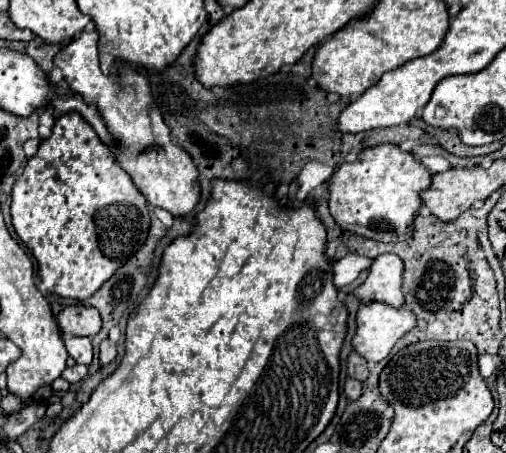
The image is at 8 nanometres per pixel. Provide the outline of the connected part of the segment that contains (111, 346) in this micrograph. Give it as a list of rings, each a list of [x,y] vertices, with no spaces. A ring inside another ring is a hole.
[[[110,338],[102,340],[102,342],[100,342],[100,362],[106,366],[106,364],[110,364],[114,358],[116,358],[116,344],[114,344]]]

